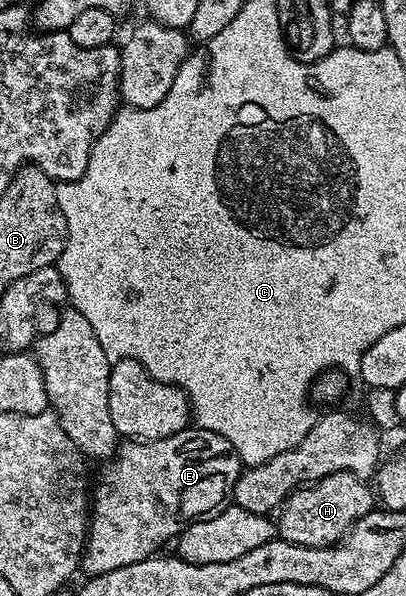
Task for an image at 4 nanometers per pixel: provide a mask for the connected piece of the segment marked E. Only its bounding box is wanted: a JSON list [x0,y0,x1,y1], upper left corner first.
[80,425,244,576]

